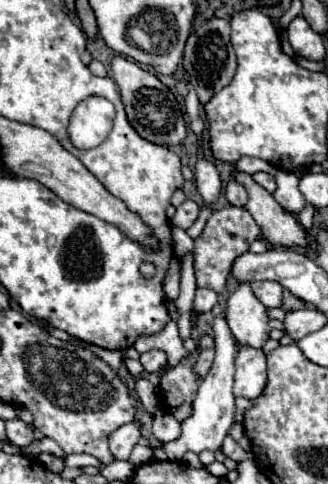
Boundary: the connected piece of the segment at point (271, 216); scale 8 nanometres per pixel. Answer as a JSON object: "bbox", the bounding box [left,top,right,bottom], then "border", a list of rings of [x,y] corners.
{"bbox":[232,172,310,248],"border":[[[232,172],[234,180],[240,182],[248,192],[246,210],[252,214],[254,222],[262,230],[262,238],[272,246],[284,246],[284,248],[308,248],[310,238],[308,232],[302,228],[302,224],[284,210],[272,194],[268,194],[262,186],[258,186],[250,174],[238,174]]]}

